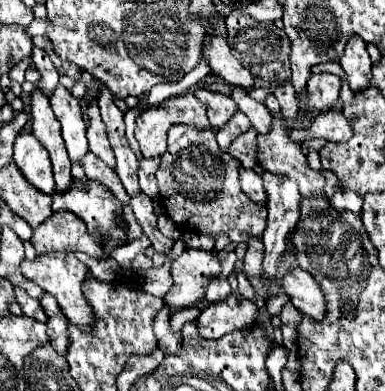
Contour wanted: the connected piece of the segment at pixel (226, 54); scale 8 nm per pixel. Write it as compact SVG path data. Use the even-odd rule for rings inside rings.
M221 17L213 19L213 43L203 45L203 55L209 59L211 71L215 71L219 77L223 77L227 83L233 83L245 91L251 91L255 87L255 77L233 57L225 37L227 27Z

